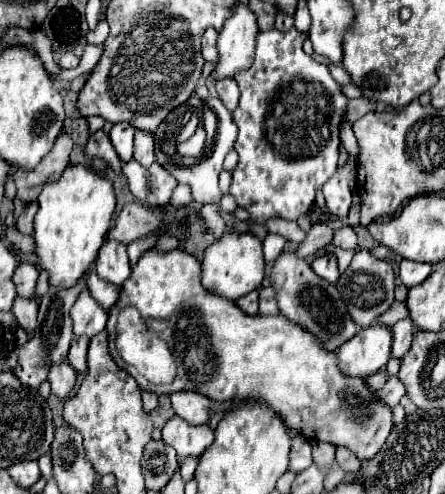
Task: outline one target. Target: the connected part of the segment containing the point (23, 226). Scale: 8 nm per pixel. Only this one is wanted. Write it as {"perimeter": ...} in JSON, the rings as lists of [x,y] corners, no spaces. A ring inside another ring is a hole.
{"perimeter":[[[36,202],[26,204],[26,208],[24,208],[24,212],[20,214],[18,224],[16,224],[16,228],[18,228],[22,234],[32,234],[32,232],[34,232],[34,216],[36,216],[36,212],[38,212],[38,204],[36,204]]]}

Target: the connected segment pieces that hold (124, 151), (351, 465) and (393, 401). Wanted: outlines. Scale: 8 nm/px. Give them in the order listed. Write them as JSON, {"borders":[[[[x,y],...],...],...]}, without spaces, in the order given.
{"borders":[[[[114,124],[114,128],[110,130],[112,146],[116,148],[122,162],[132,160],[134,156],[134,132],[136,128],[132,128],[130,124]]],[[[336,448],[336,462],[344,472],[356,474],[360,470],[360,460],[348,448]]],[[[390,376],[388,382],[386,382],[386,386],[378,390],[378,396],[380,396],[386,404],[390,404],[392,408],[400,402],[400,398],[402,398],[404,394],[406,394],[406,388],[404,388],[404,384],[400,384],[398,376]]]]}

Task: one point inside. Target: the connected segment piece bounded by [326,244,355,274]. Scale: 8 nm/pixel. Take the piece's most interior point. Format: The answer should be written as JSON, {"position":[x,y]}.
{"position":[344,257]}

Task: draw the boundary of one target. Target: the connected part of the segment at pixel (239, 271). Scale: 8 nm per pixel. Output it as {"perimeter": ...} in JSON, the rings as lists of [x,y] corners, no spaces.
{"perimeter":[[[224,232],[214,244],[210,244],[204,252],[202,260],[202,284],[210,292],[224,296],[228,300],[238,300],[240,296],[258,290],[264,278],[264,258],[262,258],[262,242],[252,232]]]}

